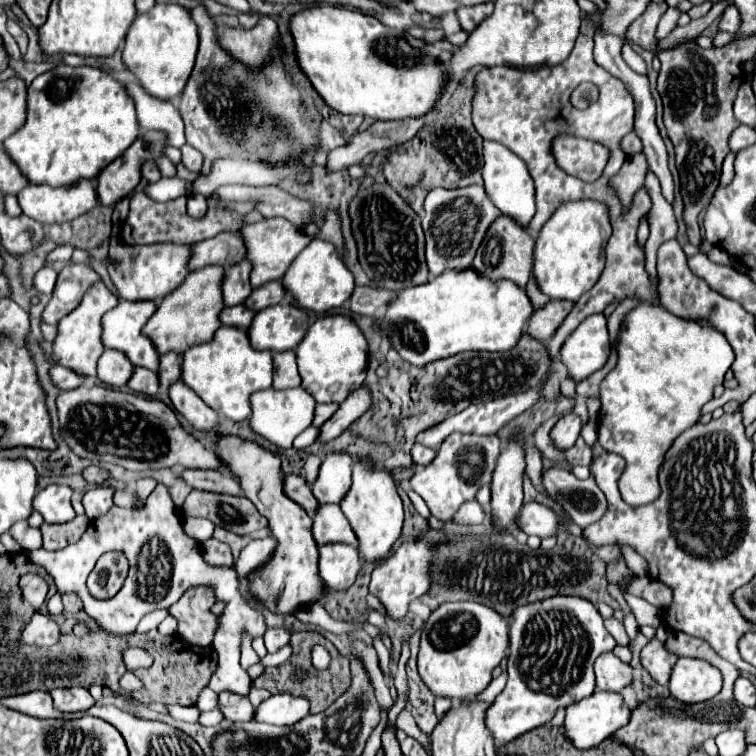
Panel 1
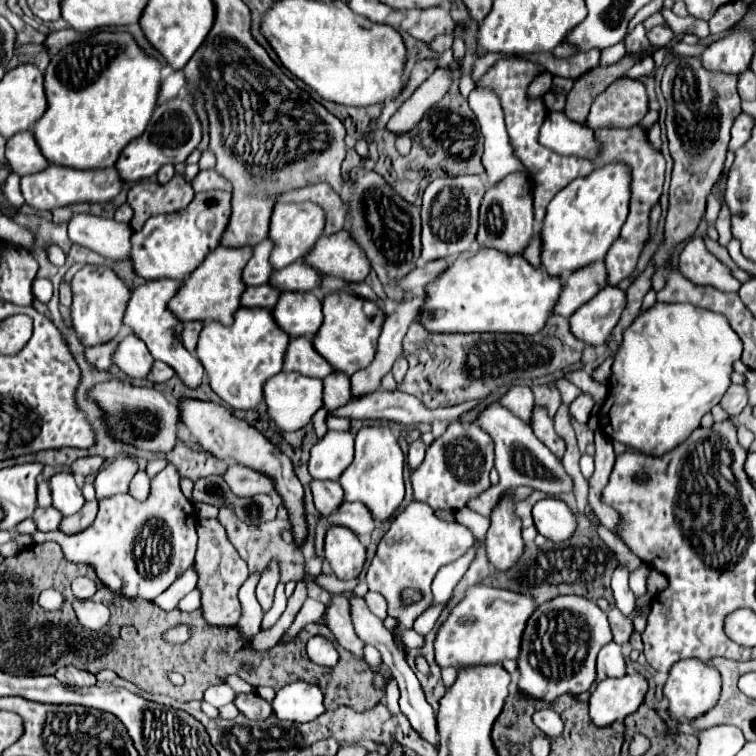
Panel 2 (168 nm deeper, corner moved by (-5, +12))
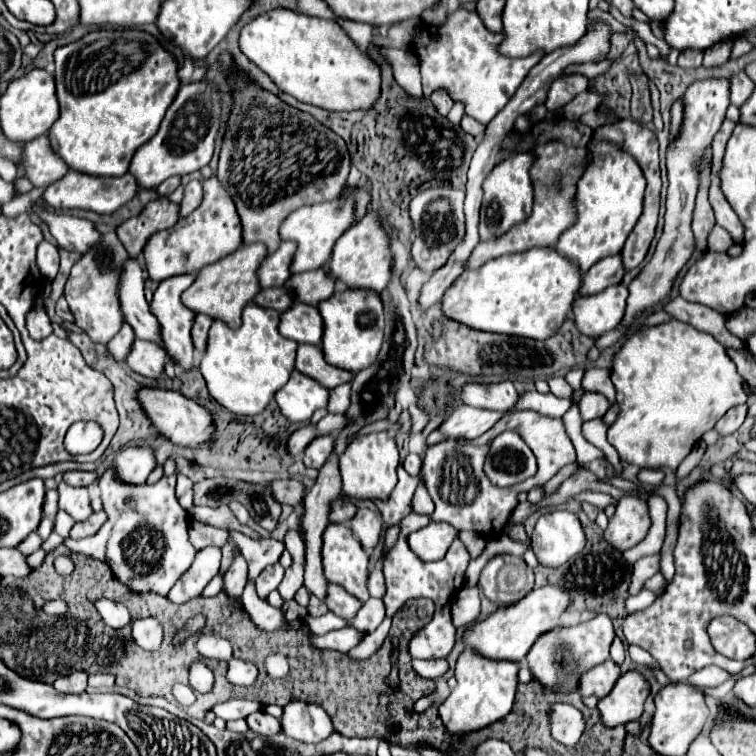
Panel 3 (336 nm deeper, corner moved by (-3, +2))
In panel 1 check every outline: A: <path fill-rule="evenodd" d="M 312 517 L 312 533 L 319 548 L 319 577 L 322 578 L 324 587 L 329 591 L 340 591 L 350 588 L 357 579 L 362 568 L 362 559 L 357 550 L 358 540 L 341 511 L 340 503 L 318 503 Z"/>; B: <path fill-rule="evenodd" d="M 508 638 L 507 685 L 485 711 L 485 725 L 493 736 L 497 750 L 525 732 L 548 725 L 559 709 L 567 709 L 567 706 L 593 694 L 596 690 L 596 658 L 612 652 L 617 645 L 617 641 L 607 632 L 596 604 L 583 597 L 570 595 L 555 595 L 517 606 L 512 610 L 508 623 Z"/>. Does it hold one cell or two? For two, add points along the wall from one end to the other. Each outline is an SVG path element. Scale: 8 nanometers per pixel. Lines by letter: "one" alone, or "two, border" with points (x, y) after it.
A: two, border (319, 546), (332, 542), (342, 542), (356, 547)
B: one

